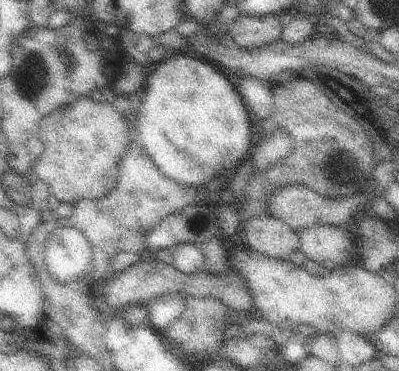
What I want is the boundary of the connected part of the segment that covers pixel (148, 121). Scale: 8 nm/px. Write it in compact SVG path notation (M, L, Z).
M173 52L161 64L151 66L145 82L145 100L137 112L133 136L163 174L181 186L205 188L215 176L229 178L245 164L251 148L247 106L217 68L207 60Z

